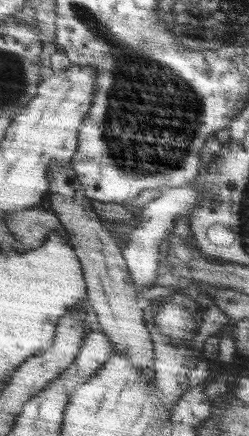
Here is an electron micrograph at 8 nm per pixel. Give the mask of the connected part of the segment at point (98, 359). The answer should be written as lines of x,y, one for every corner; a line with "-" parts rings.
96,326
87,329
82,346
81,355
77,357
81,377
95,375
103,367
101,363
105,363
109,357
113,357
112,341
108,340
106,333

